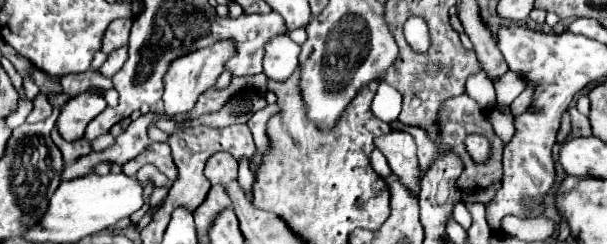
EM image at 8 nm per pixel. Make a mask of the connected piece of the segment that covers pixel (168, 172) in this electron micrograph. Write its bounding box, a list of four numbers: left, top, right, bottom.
[122,143,176,181]

